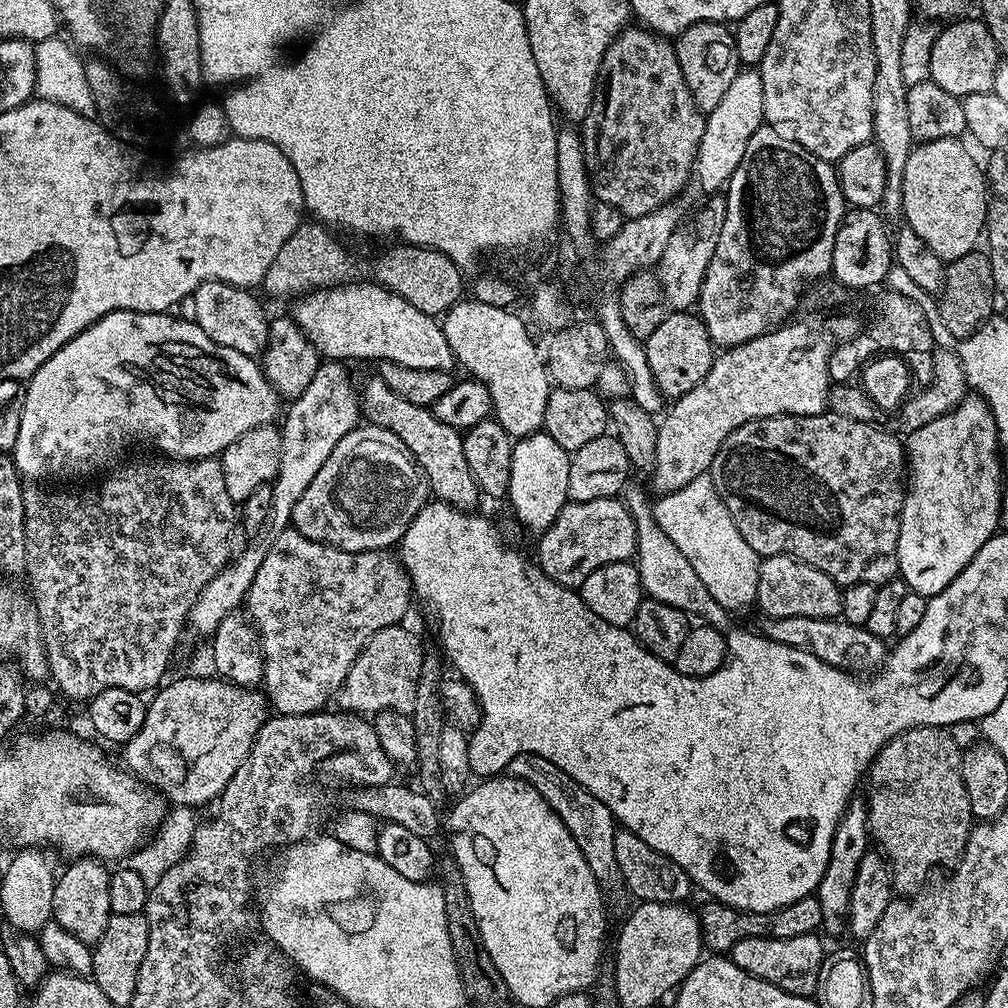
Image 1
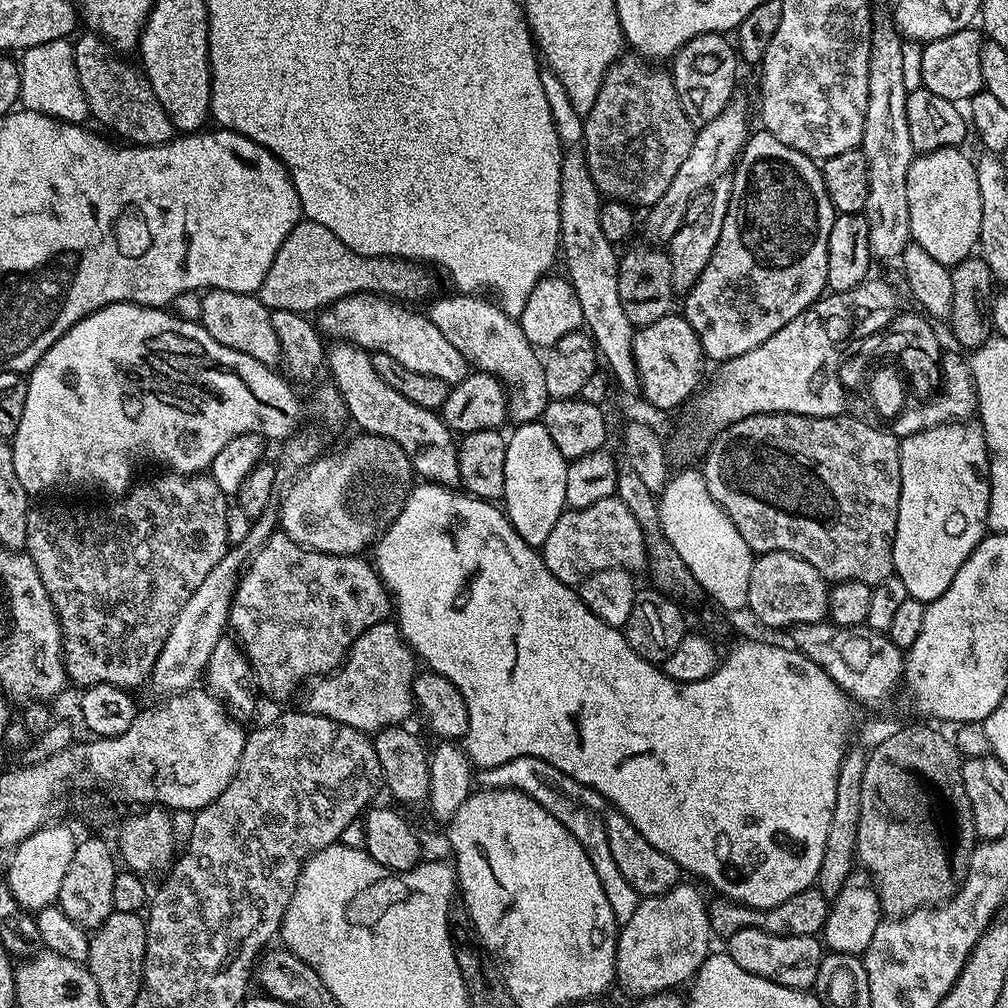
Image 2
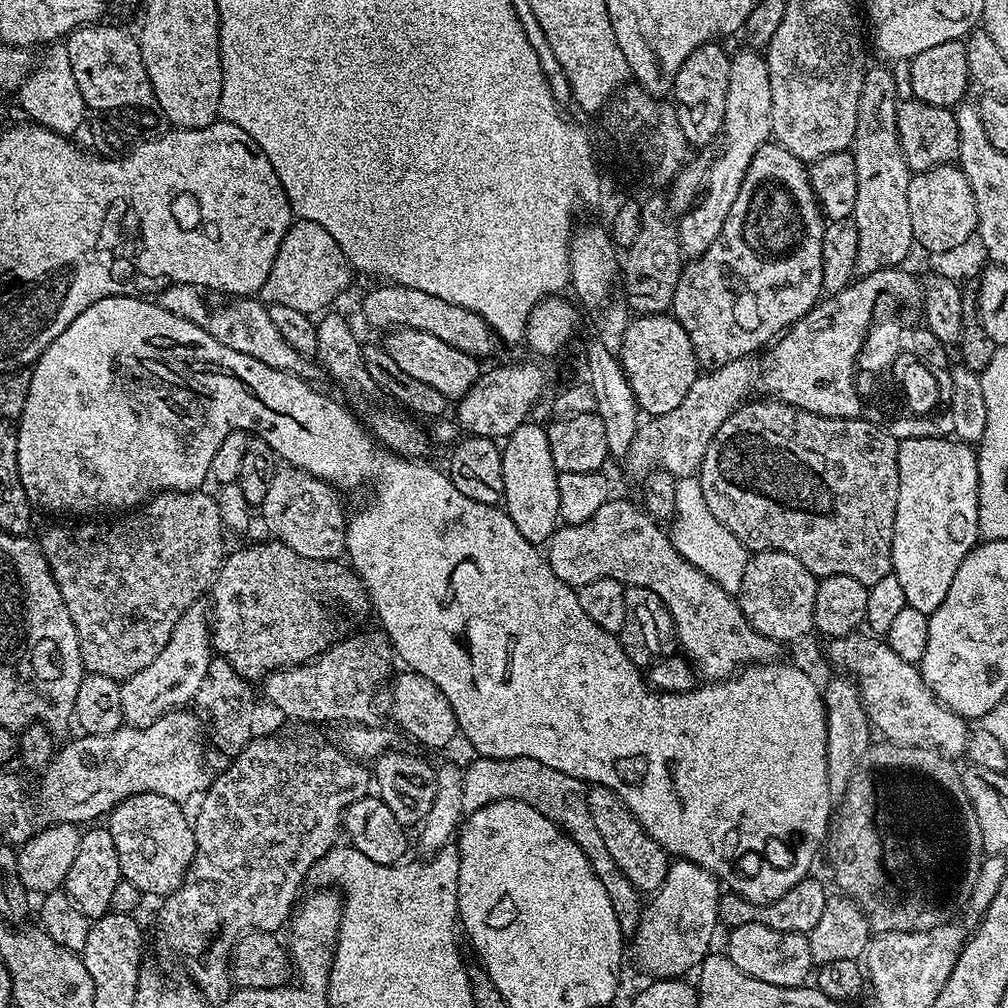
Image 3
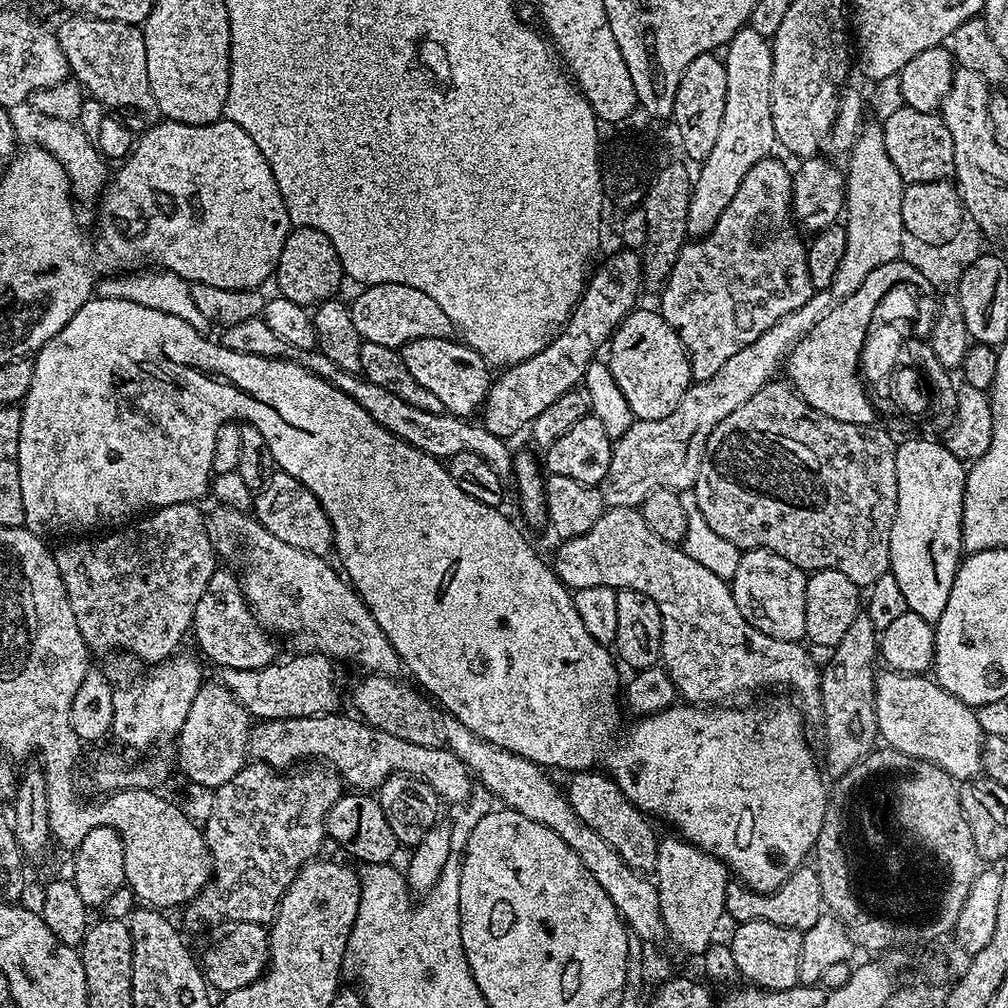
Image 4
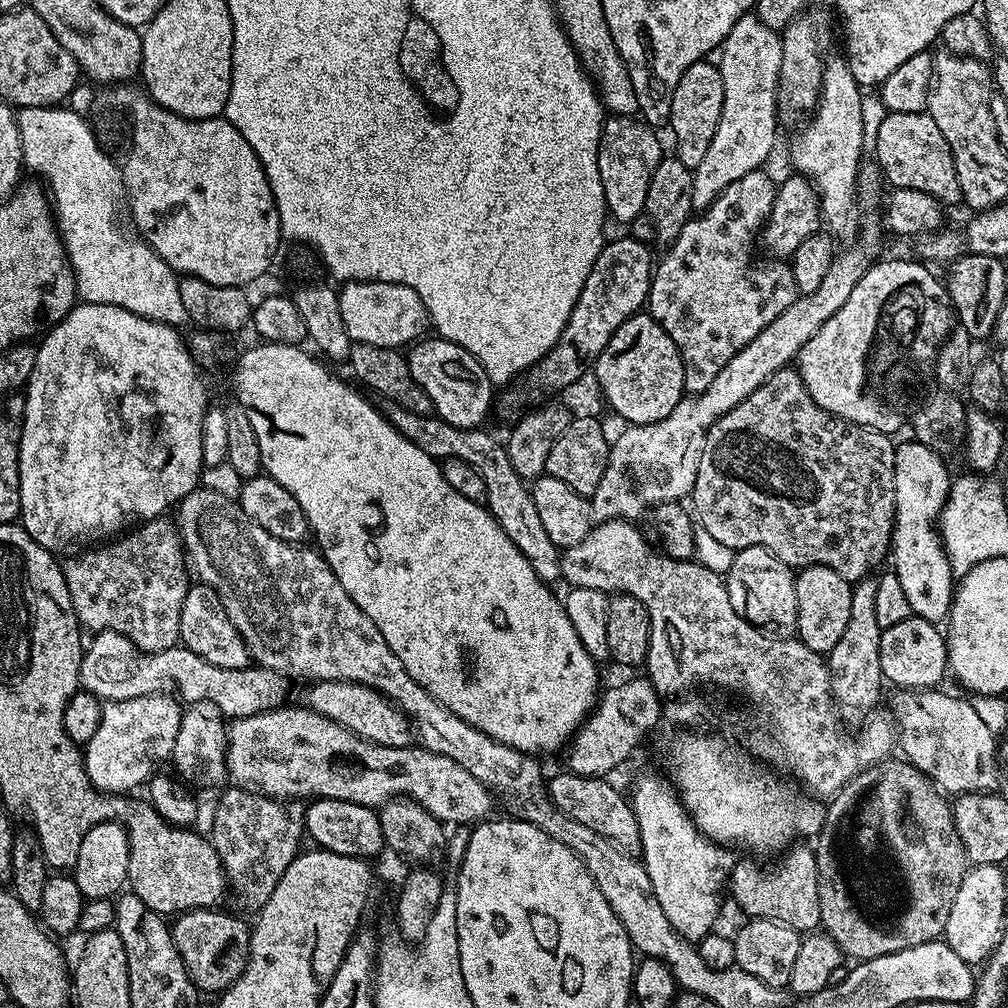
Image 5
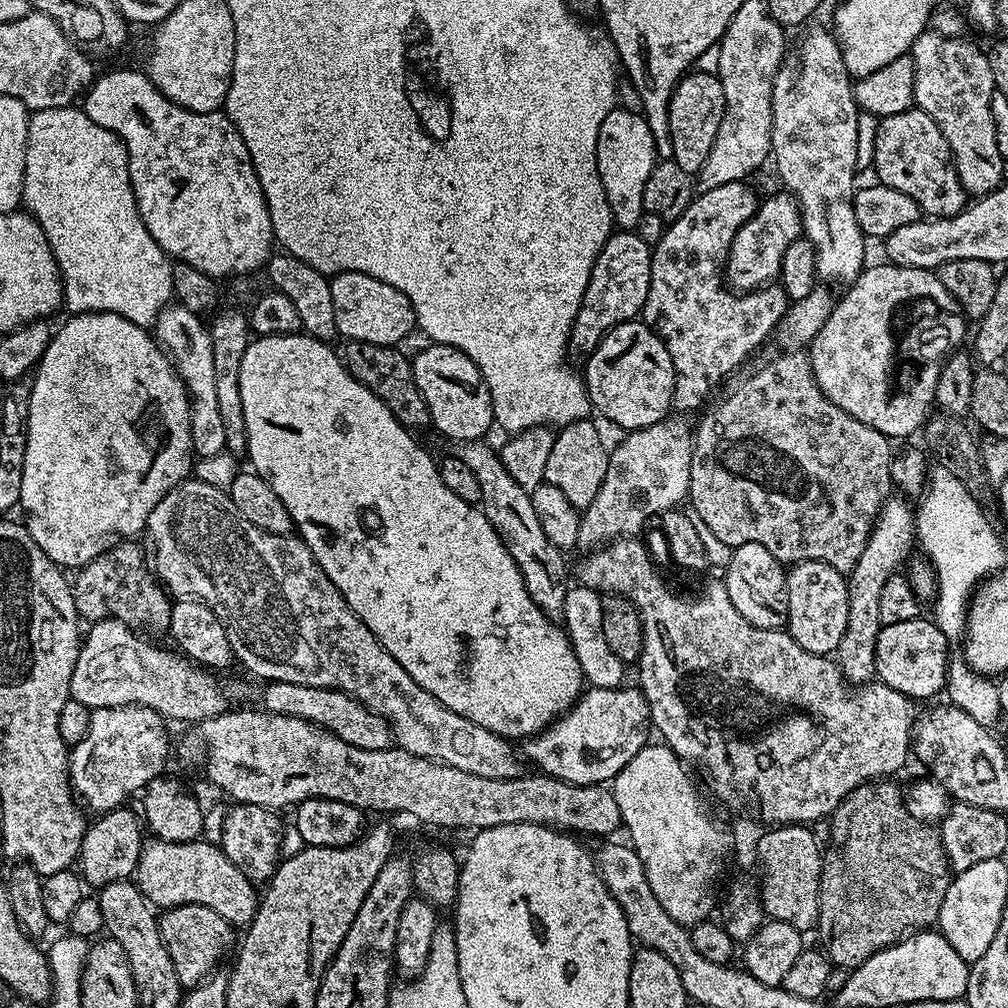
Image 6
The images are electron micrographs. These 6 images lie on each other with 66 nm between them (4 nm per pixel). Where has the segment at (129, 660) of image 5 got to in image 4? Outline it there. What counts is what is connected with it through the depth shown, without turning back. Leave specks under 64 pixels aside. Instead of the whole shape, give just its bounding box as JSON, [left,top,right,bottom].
[218,652,336,720]

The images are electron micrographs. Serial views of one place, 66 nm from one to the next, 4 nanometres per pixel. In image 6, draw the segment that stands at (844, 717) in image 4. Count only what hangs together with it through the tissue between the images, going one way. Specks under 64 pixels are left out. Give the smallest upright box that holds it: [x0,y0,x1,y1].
[834,498,916,686]

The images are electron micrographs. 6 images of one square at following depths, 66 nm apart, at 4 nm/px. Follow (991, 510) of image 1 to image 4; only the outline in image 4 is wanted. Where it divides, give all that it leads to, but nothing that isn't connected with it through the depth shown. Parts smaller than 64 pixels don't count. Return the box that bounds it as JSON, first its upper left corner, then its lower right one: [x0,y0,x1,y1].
[890,440,965,621]

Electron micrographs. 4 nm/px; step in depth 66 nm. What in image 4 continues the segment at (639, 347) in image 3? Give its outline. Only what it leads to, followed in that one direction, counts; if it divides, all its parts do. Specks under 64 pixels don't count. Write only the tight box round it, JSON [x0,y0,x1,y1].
[606,306,693,420]

